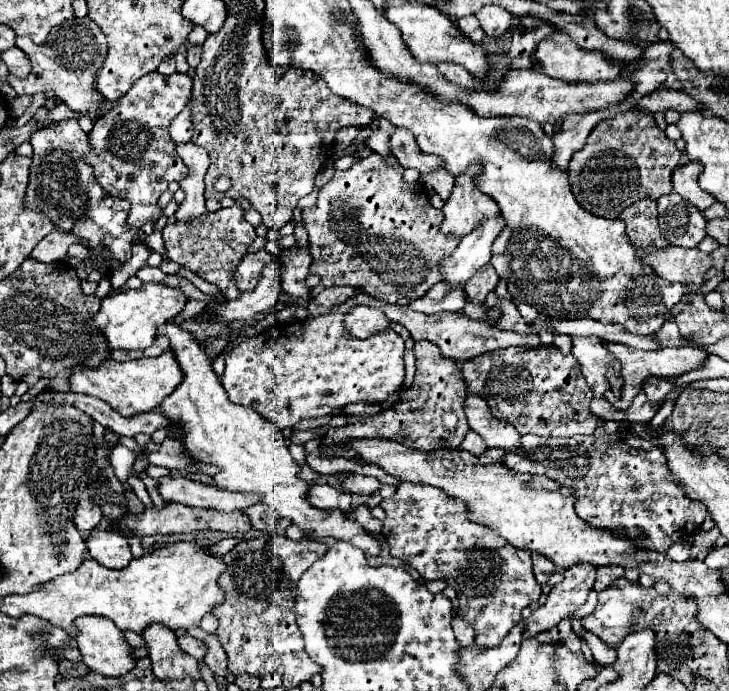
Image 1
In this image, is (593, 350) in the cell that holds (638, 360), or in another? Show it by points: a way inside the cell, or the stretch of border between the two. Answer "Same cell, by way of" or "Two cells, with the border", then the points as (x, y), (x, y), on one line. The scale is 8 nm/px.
Two cells, with the border (604, 342), (604, 346), (620, 361), (620, 372)

